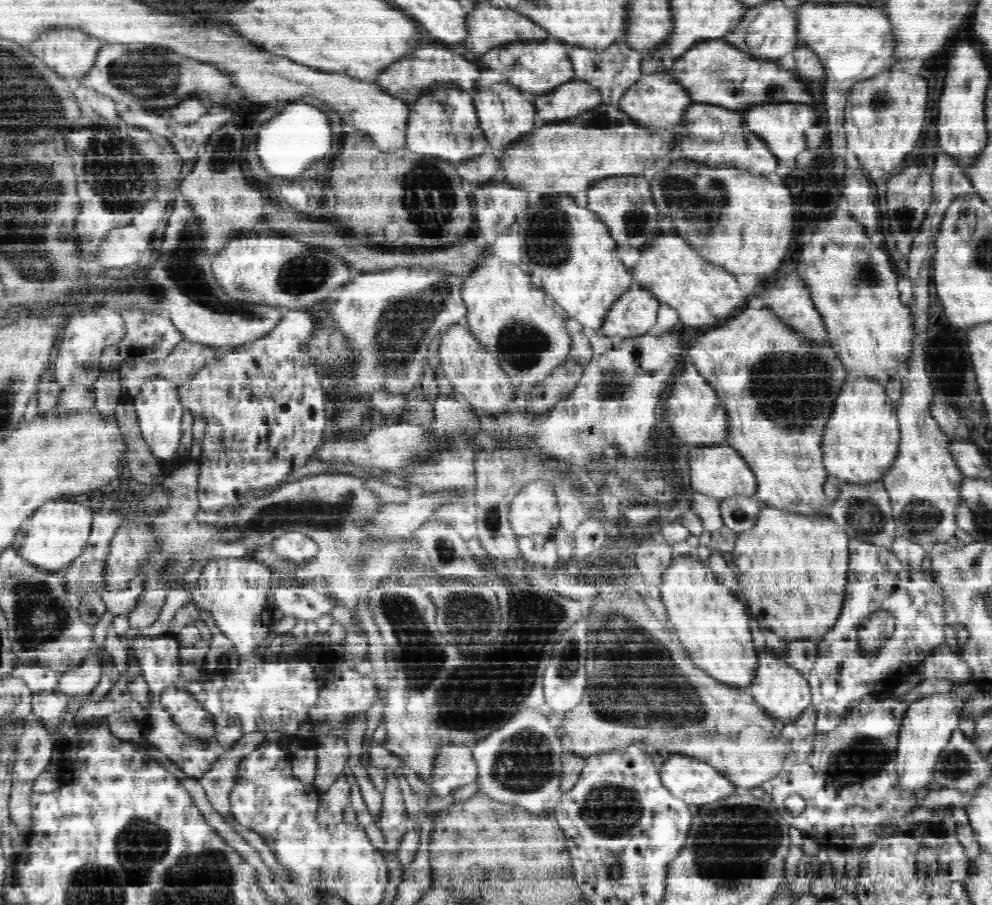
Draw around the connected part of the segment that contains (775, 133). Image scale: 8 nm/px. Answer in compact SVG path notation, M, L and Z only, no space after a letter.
M784 102L781 105L758 105L756 108L750 108L740 111L744 114L747 127L754 131L766 142L770 142L770 150L778 154L778 160L782 166L778 166L778 174L784 178L796 168L796 156L806 150L806 130L816 126L818 114L816 108L811 106L798 105L792 102Z

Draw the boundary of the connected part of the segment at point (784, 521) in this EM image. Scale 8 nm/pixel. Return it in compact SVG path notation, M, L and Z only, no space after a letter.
M766 507L751 530L738 533L735 547L728 555L728 564L737 574L740 595L750 608L750 614L774 634L786 641L798 638L822 638L838 620L849 578L849 540L851 538L830 516L786 513Z

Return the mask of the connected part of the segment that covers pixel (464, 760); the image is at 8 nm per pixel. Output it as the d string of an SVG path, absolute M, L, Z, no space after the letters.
M468 745L450 746L437 753L436 769L430 785L418 779L411 768L404 766L404 774L414 792L418 793L419 800L426 802L428 798L446 796L454 790L474 783L478 777L476 761L472 755L472 748Z

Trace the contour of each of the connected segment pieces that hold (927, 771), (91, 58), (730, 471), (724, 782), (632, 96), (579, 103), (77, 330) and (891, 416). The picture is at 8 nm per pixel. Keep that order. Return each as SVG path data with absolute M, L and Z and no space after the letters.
M970 680L967 685L962 685L955 691L919 696L914 700L914 705L909 707L897 745L895 788L898 788L900 794L918 794L928 790L928 784L934 778L934 764L940 752L949 744L952 734L958 730L961 711L957 700L967 697L975 688L976 683Z
M56 30L30 44L30 52L44 60L56 74L82 80L94 66L102 44L80 30Z
M725 443L694 446L690 448L687 458L692 490L720 500L734 495L754 496L757 489L757 475L733 446Z
M687 755L670 756L660 770L664 787L689 804L710 804L740 792L712 765Z
M664 70L643 74L624 93L617 106L620 106L626 114L629 114L629 118L635 119L642 127L666 130L666 127L673 127L682 122L689 106L693 103L692 95L678 82L676 75L672 71Z
M574 78L565 84L558 86L554 94L536 98L538 126L566 121L566 118L588 112L603 102L600 91L586 81Z
M96 307L80 315L73 315L67 322L60 338L56 364L54 364L54 379L60 382L62 388L66 384L88 385L94 384L102 371L100 355L108 346L116 345L125 336L125 322L120 313L108 307Z
M848 374L822 436L822 458L829 476L855 485L880 483L897 460L899 442L897 407L885 393L882 381Z

